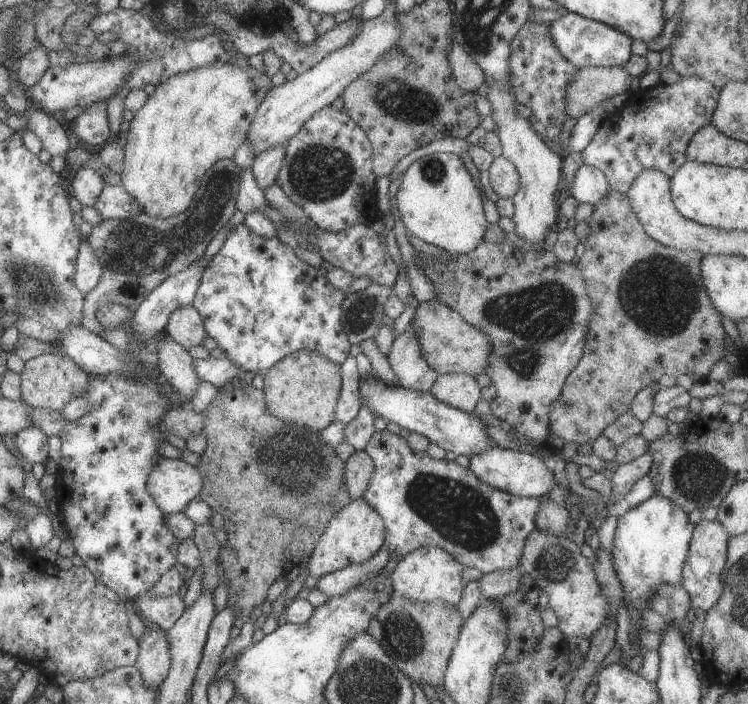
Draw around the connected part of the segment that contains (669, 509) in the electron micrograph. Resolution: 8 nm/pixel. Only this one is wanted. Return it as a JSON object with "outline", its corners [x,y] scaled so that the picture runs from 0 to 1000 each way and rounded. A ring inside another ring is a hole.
{"outline":[[[878,702],[870,703],[868,707],[865,707],[865,710],[856,713],[850,720],[846,720],[845,723],[841,723],[838,727],[834,727],[832,732],[824,734],[824,751],[821,754],[820,778],[817,783],[818,786],[816,788],[818,790],[818,803],[821,804],[822,815],[825,817],[825,821],[829,824],[829,831],[832,832],[834,841],[833,852],[836,861],[838,862],[838,857],[844,854],[854,865],[853,875],[850,878],[844,878],[844,885],[845,881],[849,879],[856,886],[856,891],[861,893],[861,891],[858,889],[858,882],[856,881],[856,872],[862,865],[869,864],[866,861],[866,849],[872,845],[872,841],[878,835],[878,832],[881,832],[882,830],[910,831],[912,804],[913,800],[917,797],[921,768],[924,767],[926,751],[928,744],[924,744],[924,741],[921,741],[918,729],[909,719],[905,719],[898,710],[894,710],[892,706]]]}

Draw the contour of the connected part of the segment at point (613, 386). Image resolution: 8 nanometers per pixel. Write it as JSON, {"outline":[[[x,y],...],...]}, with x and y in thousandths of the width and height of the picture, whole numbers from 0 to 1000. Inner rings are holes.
{"outline":[[[814,270],[814,273],[798,287],[791,304],[785,311],[785,317],[787,322],[786,337],[781,345],[779,361],[774,366],[770,379],[781,395],[782,409],[786,422],[790,425],[794,443],[786,455],[786,467],[782,473],[783,487],[779,490],[777,509],[771,513],[766,526],[762,526],[757,534],[745,568],[735,577],[733,591],[734,611],[739,625],[745,629],[769,628],[771,632],[779,631],[781,628],[782,631],[790,631],[805,616],[805,611],[813,602],[817,602],[829,588],[841,584],[842,574],[854,554],[862,551],[869,543],[878,543],[886,531],[902,537],[906,533],[922,533],[930,538],[943,538],[951,526],[951,520],[967,506],[967,480],[969,477],[969,472],[963,459],[963,446],[949,428],[936,391],[937,359],[932,357],[910,357],[900,351],[888,351],[884,345],[873,341],[864,332],[858,318],[852,313],[840,278],[825,271]]]}

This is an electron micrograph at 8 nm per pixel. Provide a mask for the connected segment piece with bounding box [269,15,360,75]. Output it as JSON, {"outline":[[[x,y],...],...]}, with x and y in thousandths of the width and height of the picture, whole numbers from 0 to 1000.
{"outline":[[[469,21],[463,30],[408,63],[385,53],[372,41],[360,51],[360,68],[398,107],[421,94],[436,77],[469,60],[480,31],[480,24]]]}

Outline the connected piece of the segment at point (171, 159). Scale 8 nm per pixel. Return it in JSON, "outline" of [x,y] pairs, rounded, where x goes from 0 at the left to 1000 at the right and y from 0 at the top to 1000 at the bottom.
{"outline":[[[285,89],[226,108],[206,121],[206,129],[178,161],[171,186],[162,195],[166,209],[160,260],[201,308],[223,310],[243,303],[262,276],[275,241],[295,226],[309,226],[329,190],[341,158],[362,125],[354,104],[336,92]]]}

